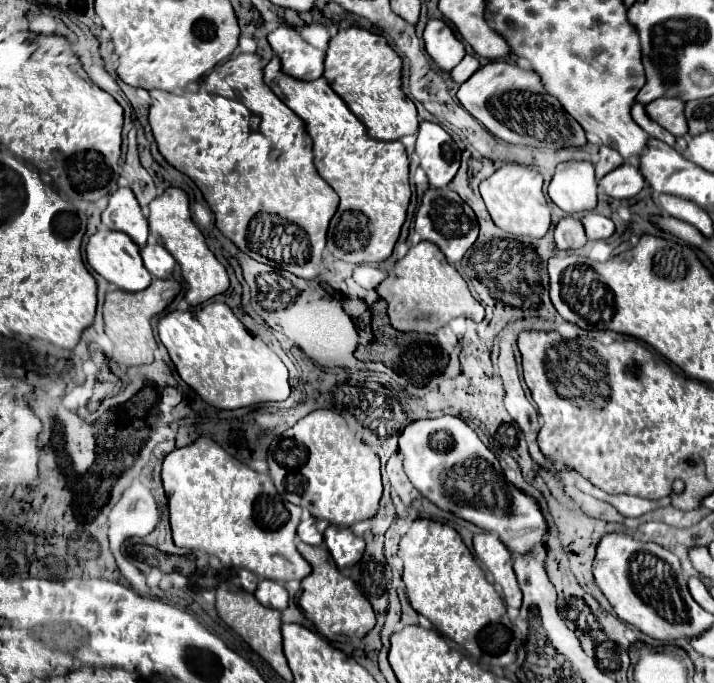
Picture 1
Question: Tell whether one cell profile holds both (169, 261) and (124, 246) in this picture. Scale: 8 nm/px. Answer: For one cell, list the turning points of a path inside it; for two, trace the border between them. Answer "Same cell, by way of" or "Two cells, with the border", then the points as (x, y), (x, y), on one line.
Two cells, with the border (140, 249), (141, 258), (143, 259), (145, 268), (149, 270), (154, 279)

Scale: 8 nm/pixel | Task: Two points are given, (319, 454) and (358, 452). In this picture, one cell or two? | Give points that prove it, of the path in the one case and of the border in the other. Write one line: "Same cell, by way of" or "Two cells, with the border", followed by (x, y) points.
Same cell, by way of (328, 469), (352, 463)

